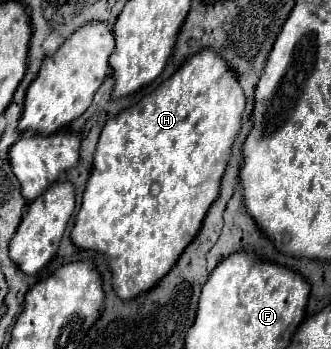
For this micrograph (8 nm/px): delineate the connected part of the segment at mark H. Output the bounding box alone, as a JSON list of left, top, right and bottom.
[71,50,245,300]

